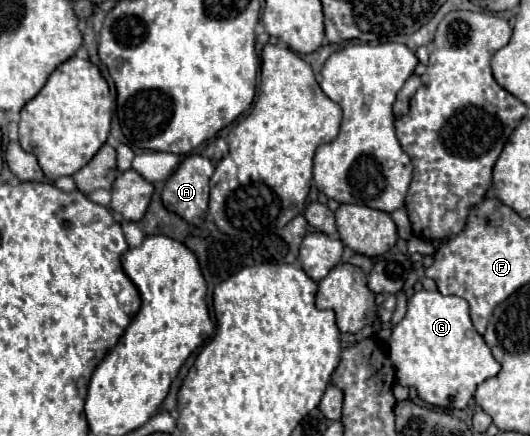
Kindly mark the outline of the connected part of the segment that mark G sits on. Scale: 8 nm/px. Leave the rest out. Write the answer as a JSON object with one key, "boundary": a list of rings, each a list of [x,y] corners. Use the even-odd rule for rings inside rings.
{"boundary":[[[427,290],[415,292],[409,298],[405,318],[397,326],[393,326],[389,340],[389,356],[395,364],[397,384],[417,388],[421,400],[441,408],[465,408],[471,396],[475,394],[477,384],[481,384],[491,376],[497,376],[501,368],[497,360],[491,356],[491,350],[487,348],[485,340],[473,330],[469,318],[469,304],[459,296],[443,296],[439,292],[427,292]]]}

